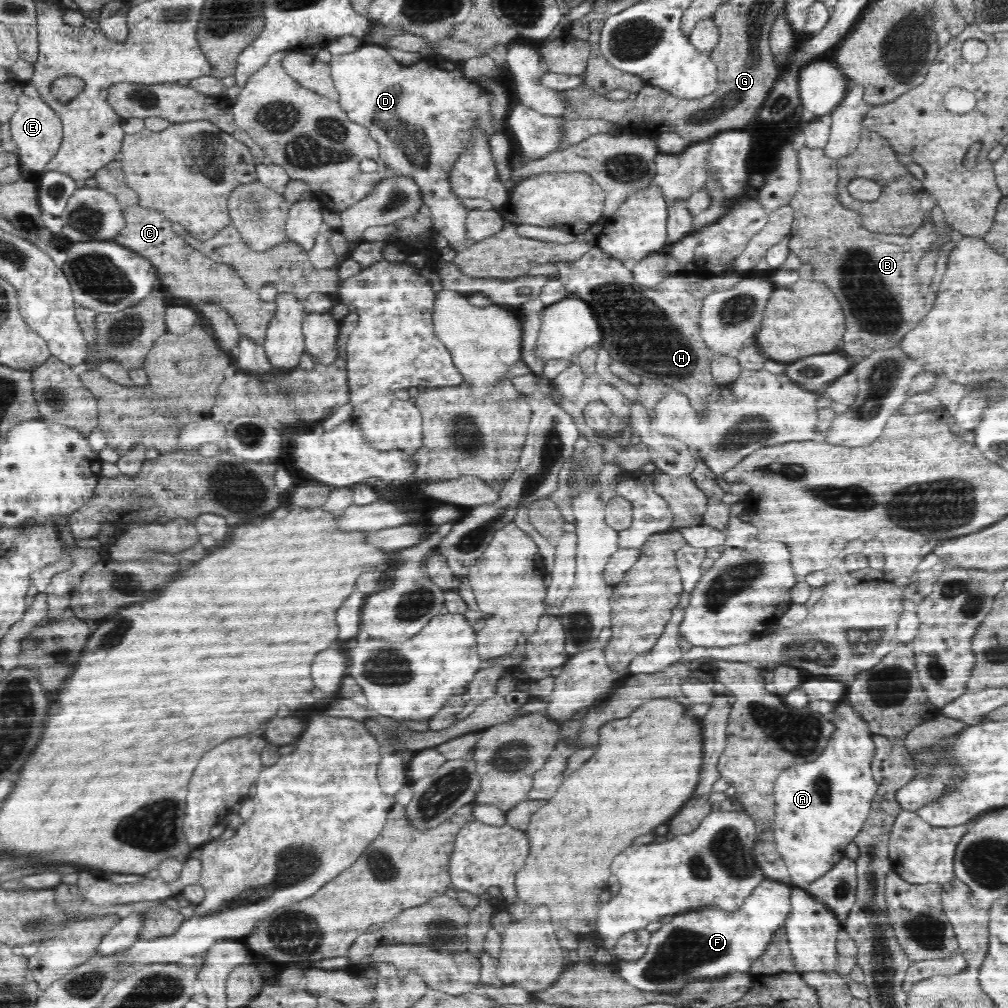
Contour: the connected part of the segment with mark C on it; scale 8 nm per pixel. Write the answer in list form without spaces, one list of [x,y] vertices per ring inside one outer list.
[[[136,204],[123,209],[123,214],[126,226],[114,237],[114,242],[138,252],[140,256],[154,264],[159,282],[166,286],[166,290],[172,296],[194,304],[202,301],[220,303],[222,309],[226,309],[236,321],[242,336],[254,339],[258,345],[264,344],[269,322],[276,312],[275,301],[262,300],[259,293],[249,289],[230,265],[213,262],[203,253],[192,249],[179,234],[173,231],[173,223],[163,212],[146,209]]]

